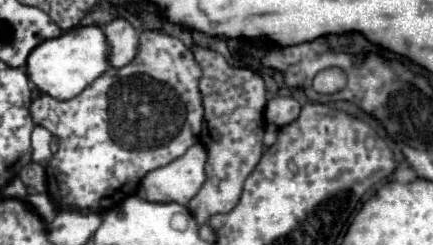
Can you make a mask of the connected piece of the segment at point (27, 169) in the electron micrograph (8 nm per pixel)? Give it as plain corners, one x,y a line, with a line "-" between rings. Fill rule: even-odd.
29,163
21,169
19,173
19,179
31,189
31,191
37,191
37,193
47,193
47,183
45,183
45,169
37,163

